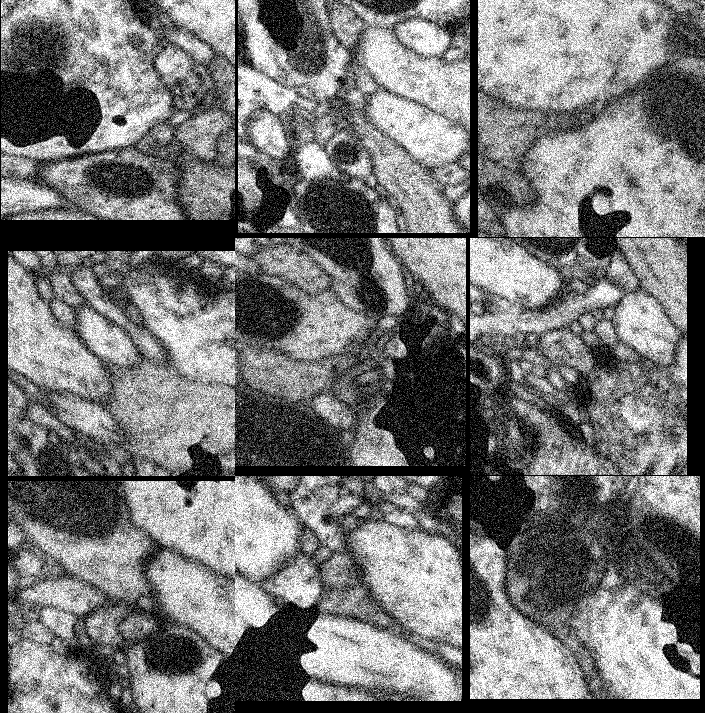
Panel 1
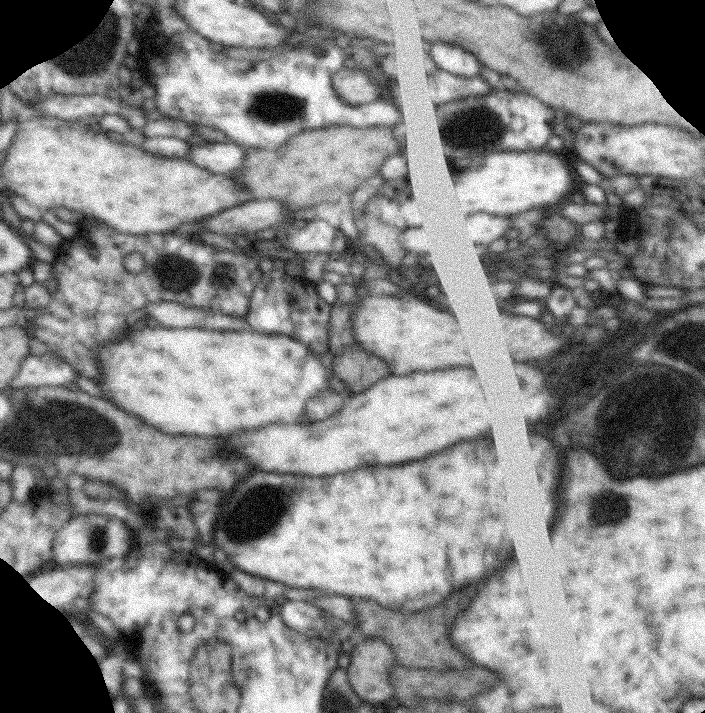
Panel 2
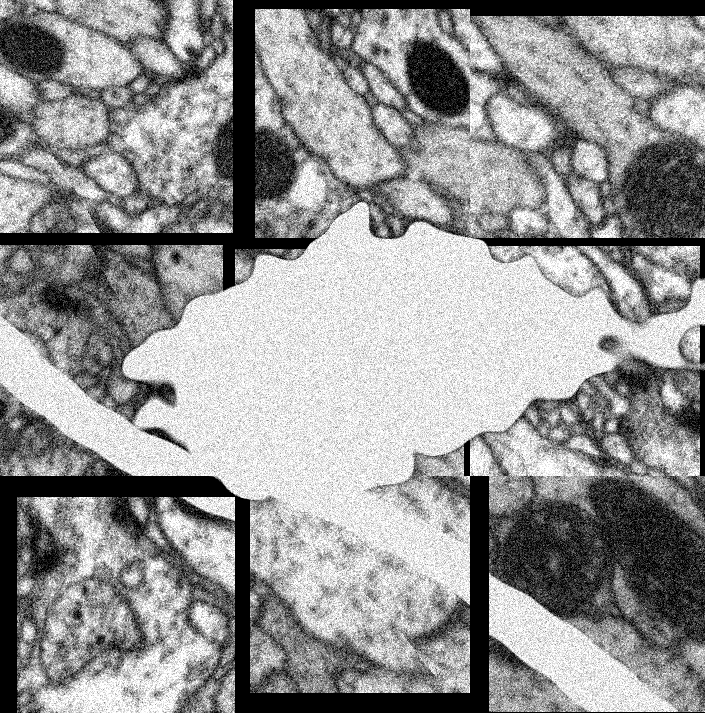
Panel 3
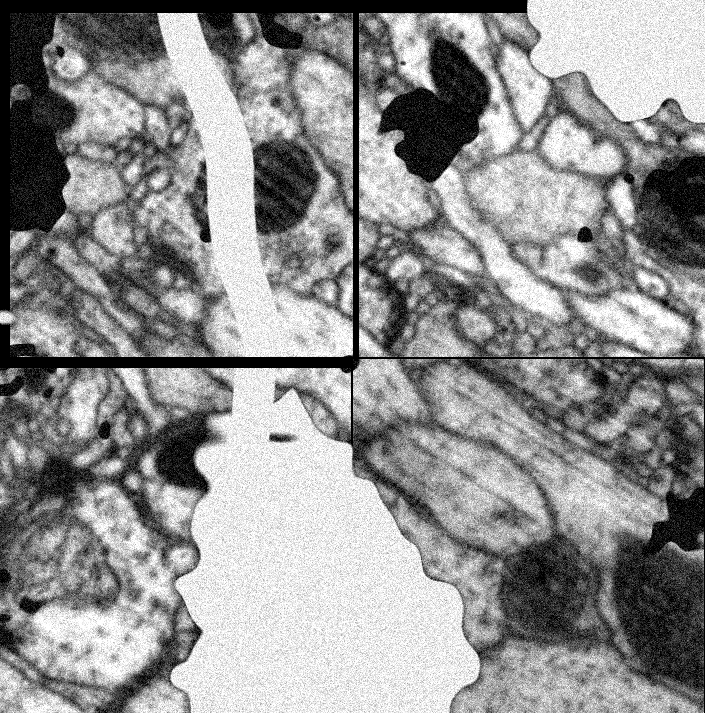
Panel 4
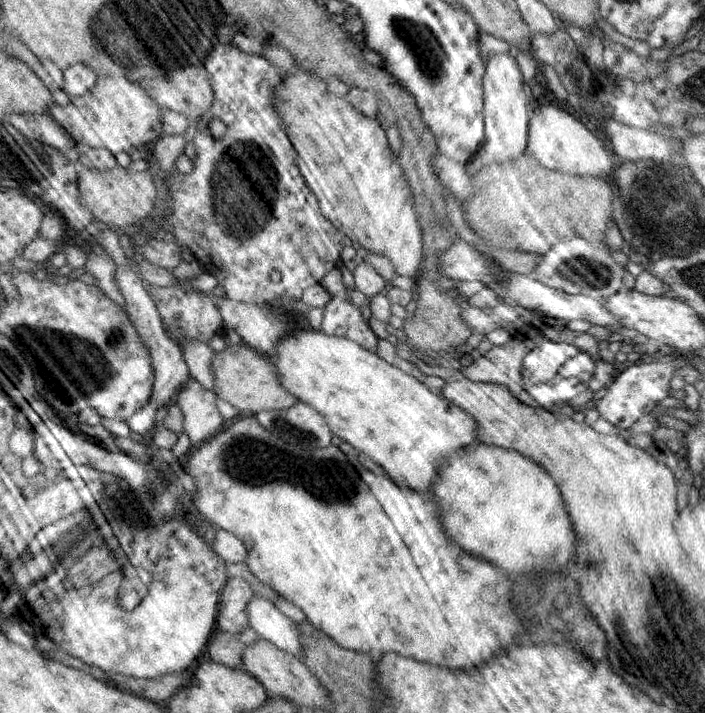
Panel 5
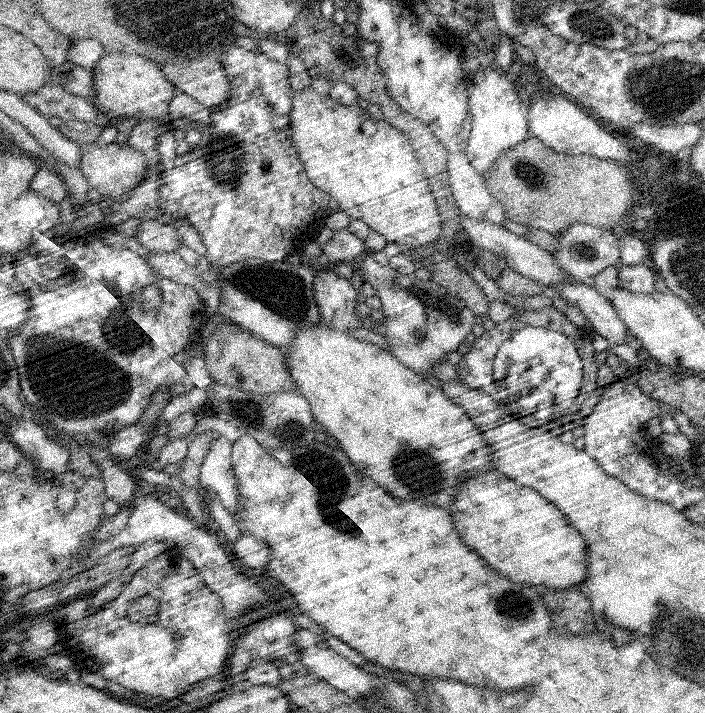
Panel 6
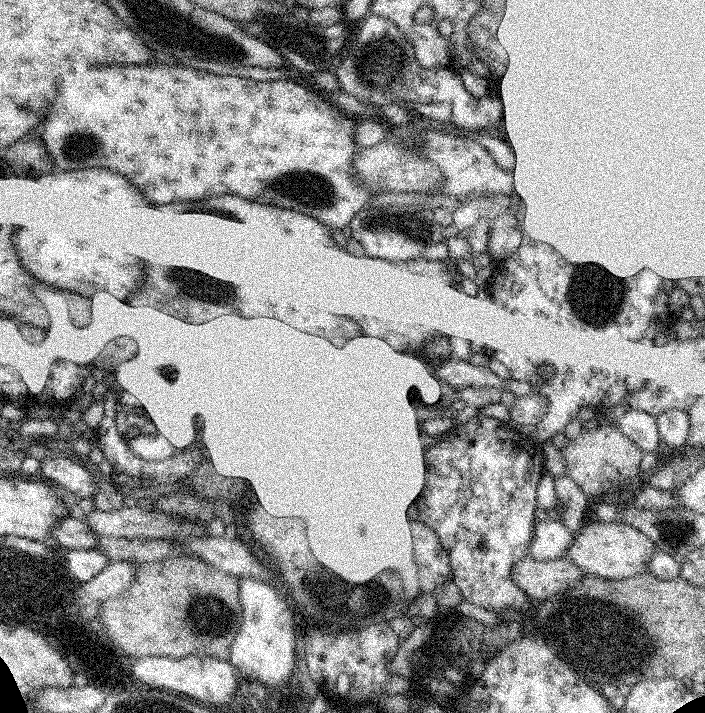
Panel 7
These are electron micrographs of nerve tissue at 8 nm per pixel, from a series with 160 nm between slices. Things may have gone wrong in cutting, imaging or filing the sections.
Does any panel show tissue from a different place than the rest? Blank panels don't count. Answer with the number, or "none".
none

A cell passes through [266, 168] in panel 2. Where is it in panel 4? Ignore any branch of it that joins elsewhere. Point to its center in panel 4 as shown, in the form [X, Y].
[531, 203]

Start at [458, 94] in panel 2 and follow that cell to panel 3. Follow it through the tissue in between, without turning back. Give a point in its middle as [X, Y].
[587, 194]

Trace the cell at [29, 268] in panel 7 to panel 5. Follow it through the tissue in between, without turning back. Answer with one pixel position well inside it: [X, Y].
[496, 500]

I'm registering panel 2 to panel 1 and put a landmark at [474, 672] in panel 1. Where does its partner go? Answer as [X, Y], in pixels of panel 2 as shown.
[645, 558]

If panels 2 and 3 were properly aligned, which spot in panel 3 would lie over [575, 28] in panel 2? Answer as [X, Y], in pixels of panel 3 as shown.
[694, 186]

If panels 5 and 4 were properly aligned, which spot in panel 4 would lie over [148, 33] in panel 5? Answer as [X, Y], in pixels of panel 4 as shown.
[149, 32]

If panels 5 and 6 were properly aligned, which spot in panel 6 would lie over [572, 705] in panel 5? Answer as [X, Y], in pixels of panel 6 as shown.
[560, 677]

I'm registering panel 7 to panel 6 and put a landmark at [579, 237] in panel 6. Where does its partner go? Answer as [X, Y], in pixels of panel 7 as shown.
[161, 566]

